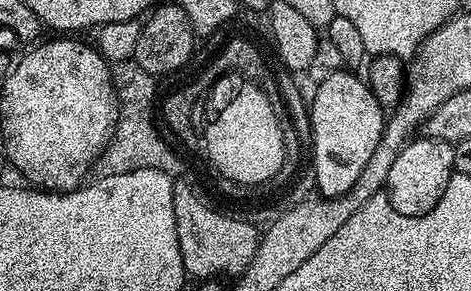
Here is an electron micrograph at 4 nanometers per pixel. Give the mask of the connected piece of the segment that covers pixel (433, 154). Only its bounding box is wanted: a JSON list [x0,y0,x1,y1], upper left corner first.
[385,137,455,217]

